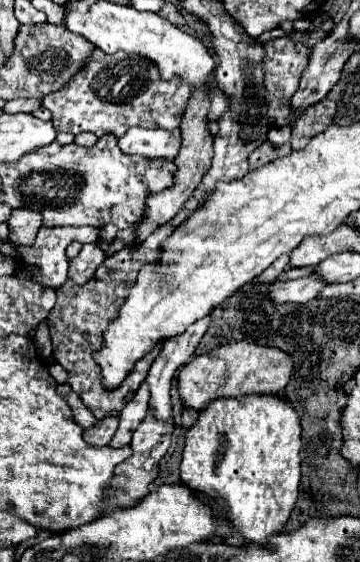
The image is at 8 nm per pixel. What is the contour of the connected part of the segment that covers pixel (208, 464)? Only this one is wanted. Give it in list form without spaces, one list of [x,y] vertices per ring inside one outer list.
[[[241,396],[213,400],[197,418],[197,424],[187,432],[181,482],[193,494],[203,494],[213,500],[223,500],[227,506],[227,520],[237,528],[241,538],[249,544],[269,546],[269,536],[279,534],[295,508],[299,480],[301,480],[301,422],[295,410],[277,396]]]

